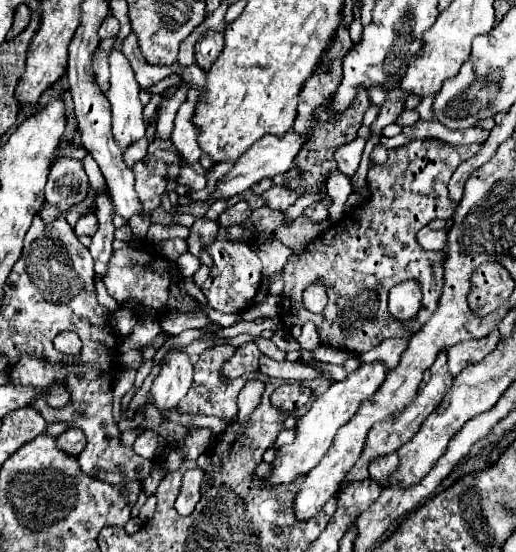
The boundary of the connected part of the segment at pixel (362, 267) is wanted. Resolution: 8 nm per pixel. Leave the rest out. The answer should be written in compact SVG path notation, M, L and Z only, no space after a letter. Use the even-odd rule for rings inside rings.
M411 140L407 146L393 148L387 154L385 164L371 164L367 172L367 184L371 188L371 198L363 202L359 208L353 208L345 212L345 216L333 224L329 230L319 234L317 240L313 240L301 254L289 256L285 268L283 268L283 280L285 288L281 294L281 320L285 330L289 330L291 338L299 338L301 326L311 320L317 326L319 340L323 346L331 348L343 348L343 350L353 350L357 354L367 352L369 348L381 344L385 338L409 338L415 334L425 320L435 312L439 296L441 296L441 284L443 284L443 262L445 254L429 254L425 252L419 242L417 242L417 232L427 226L435 218L451 218L455 212L455 202L449 198L447 192L447 182L449 176L453 176L455 168L463 162L469 160L479 152L481 144L471 144L471 146L451 146L441 140ZM403 280L419 280L423 286L423 308L419 310L419 316L411 322L395 322L391 314L387 312L387 292L395 284ZM321 282L327 288L327 308L321 314L311 314L305 310L301 298L303 290L313 284Z

